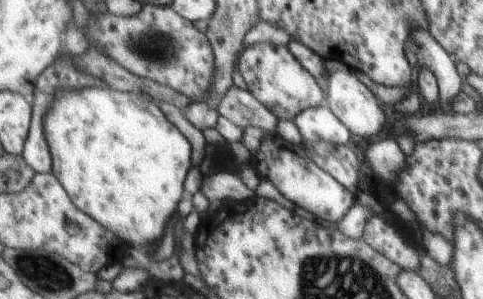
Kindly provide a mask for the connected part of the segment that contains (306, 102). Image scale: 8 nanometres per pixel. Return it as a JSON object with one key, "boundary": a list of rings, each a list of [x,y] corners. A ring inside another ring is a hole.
{"boundary":[[[265,41],[244,49],[238,60],[240,72],[247,88],[280,120],[291,120],[304,110],[326,103],[326,94],[311,72],[307,72],[287,45]]]}

